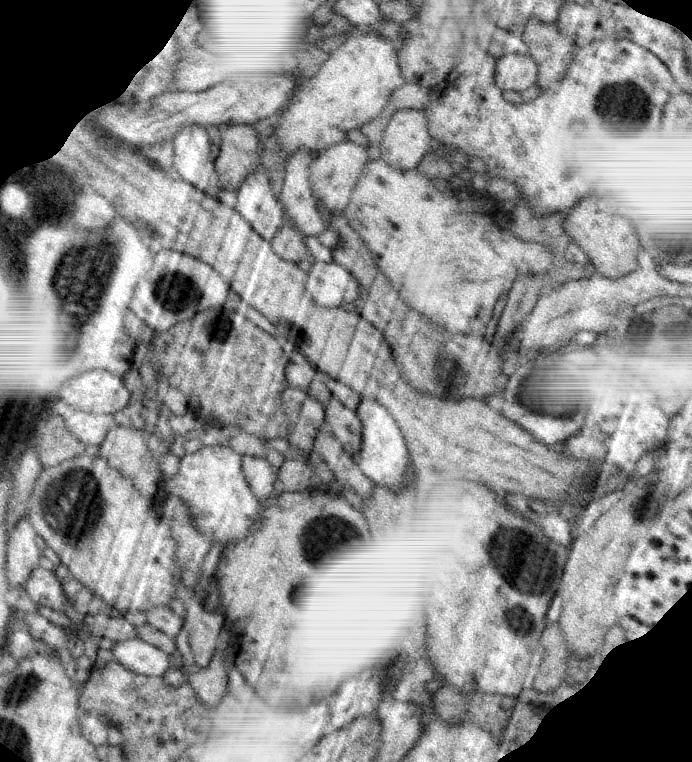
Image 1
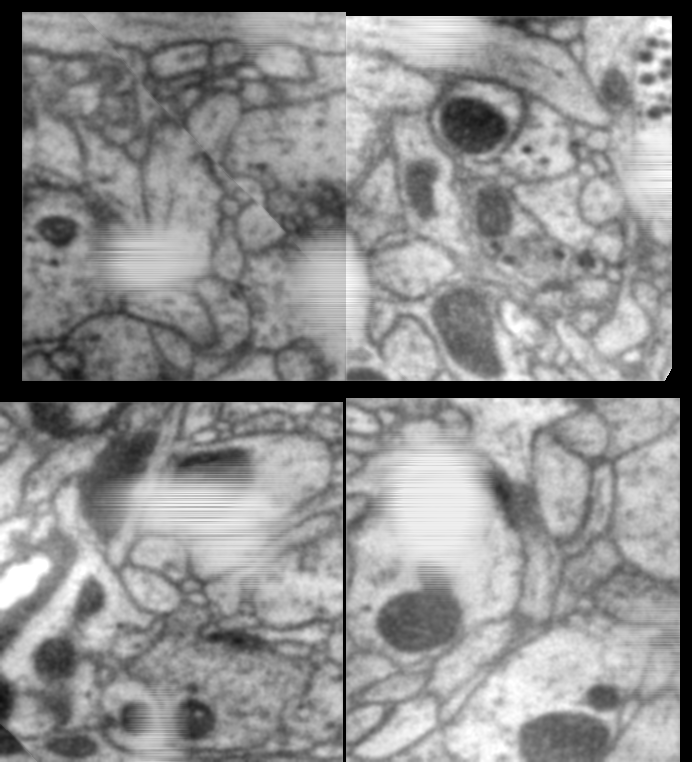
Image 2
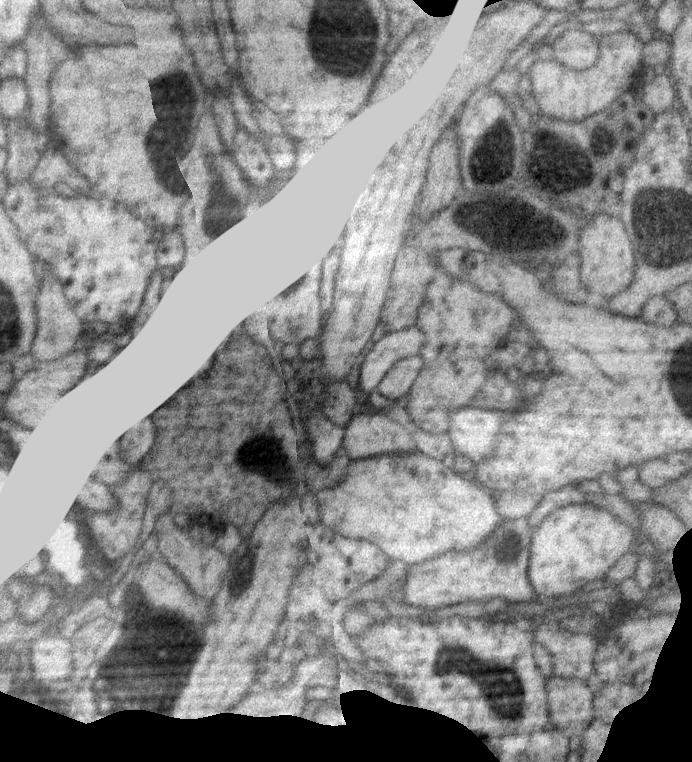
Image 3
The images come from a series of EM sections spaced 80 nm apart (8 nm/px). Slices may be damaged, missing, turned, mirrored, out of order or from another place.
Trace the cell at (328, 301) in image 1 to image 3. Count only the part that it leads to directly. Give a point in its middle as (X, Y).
(391, 348)

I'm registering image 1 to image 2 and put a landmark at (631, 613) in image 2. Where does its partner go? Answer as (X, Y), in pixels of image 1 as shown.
(487, 700)

